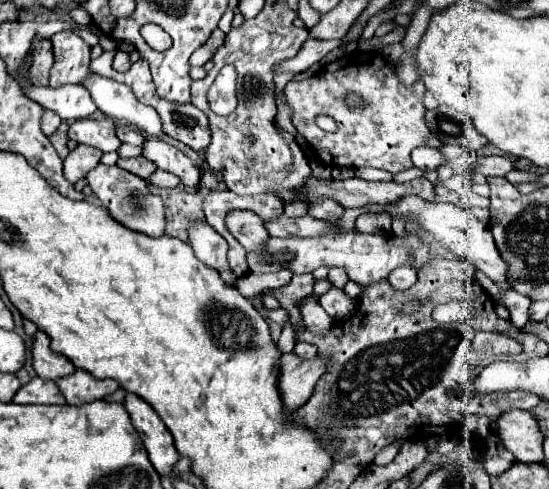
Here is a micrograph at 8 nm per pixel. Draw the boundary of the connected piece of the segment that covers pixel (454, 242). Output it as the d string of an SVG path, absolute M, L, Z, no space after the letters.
M405 196L389 206L389 214L391 216L409 216L409 218L419 220L419 224L427 232L431 232L435 236L435 240L439 240L445 248L449 248L457 256L469 260L477 270L487 274L487 278L491 278L501 290L511 290L509 264L501 258L501 254L493 242L493 236L489 234L489 226L479 222L471 212L467 212L455 204L435 204L435 202L417 198L417 196Z

